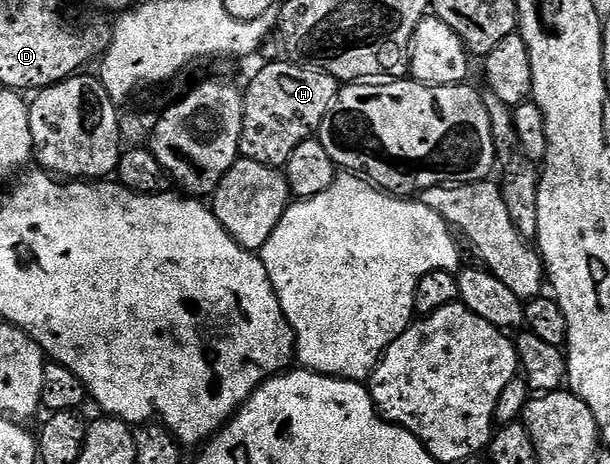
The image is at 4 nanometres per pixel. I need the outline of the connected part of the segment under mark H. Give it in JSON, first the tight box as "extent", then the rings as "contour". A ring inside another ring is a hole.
{"extent":[240,60,341,168],"contour":[[[272,60],[252,78],[243,91],[242,136],[240,157],[258,164],[283,168],[290,152],[319,131],[326,112],[340,93],[341,83],[323,70],[305,68],[291,60]]]}

